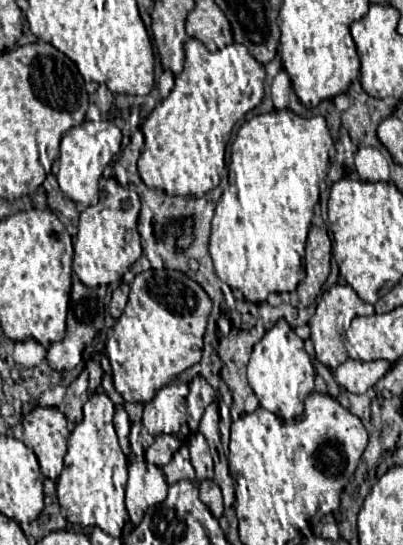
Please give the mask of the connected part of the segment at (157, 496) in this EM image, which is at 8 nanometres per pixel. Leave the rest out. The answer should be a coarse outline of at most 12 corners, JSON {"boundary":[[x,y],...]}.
{"boundary":[[131,462],[125,505],[133,525],[167,497],[163,471]]}

